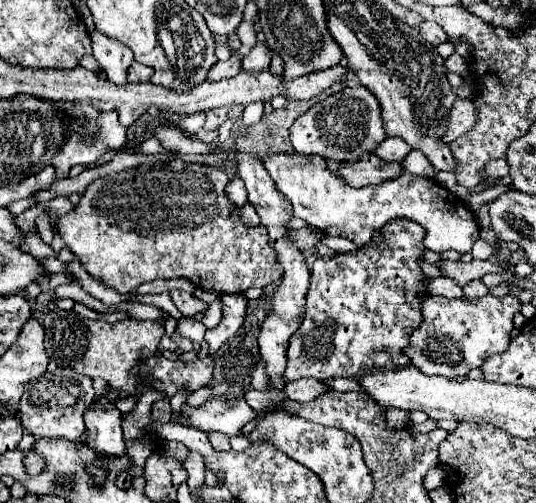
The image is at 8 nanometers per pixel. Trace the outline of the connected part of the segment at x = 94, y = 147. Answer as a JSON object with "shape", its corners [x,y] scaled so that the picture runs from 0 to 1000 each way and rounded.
{"shape":[[[112,201],[112,213],[119,213],[123,221],[134,221],[134,245],[127,252],[127,280],[116,292],[112,308],[104,308],[104,316],[97,316],[97,328],[104,332],[104,352],[119,356],[127,352],[127,340],[146,328],[146,324],[160,324],[160,328],[175,328],[183,320],[183,312],[201,296],[201,292],[231,292],[235,280],[235,252],[228,252],[220,245],[220,225],[205,221],[205,233],[187,233],[187,225],[179,217],[172,217],[168,209],[142,209],[142,205],[127,205],[127,201]]]}

